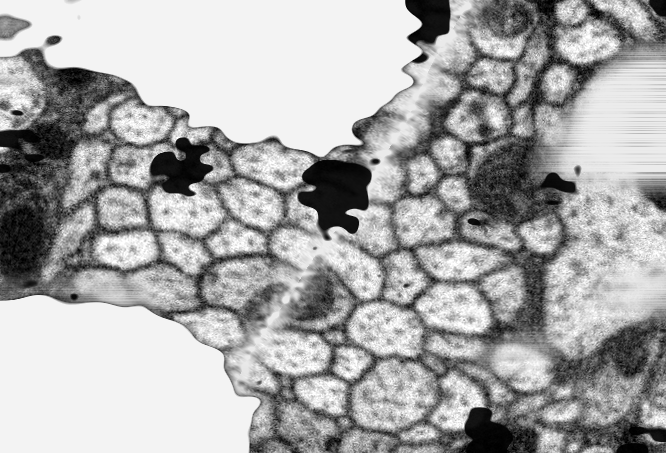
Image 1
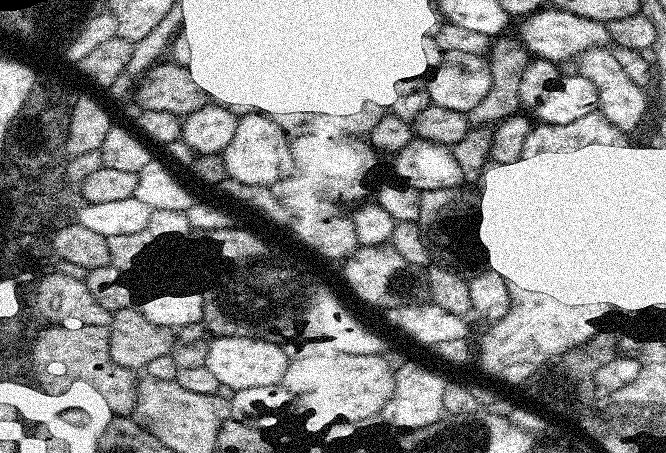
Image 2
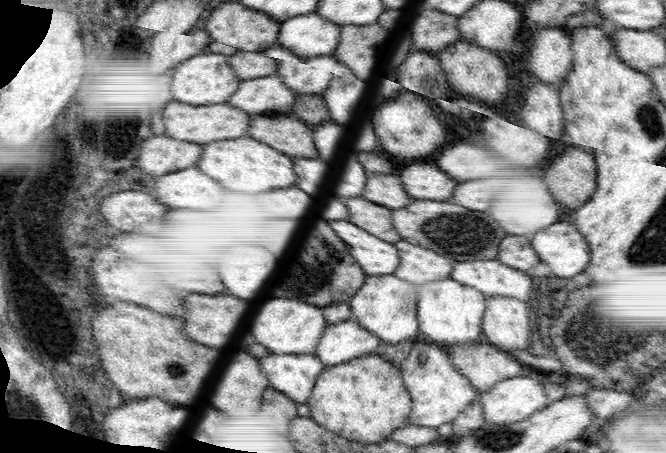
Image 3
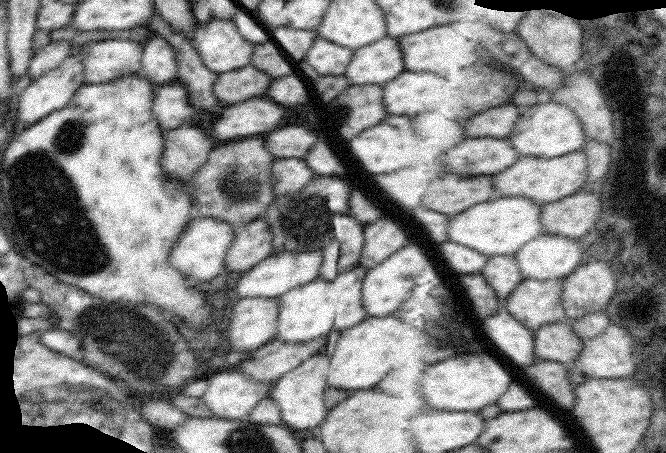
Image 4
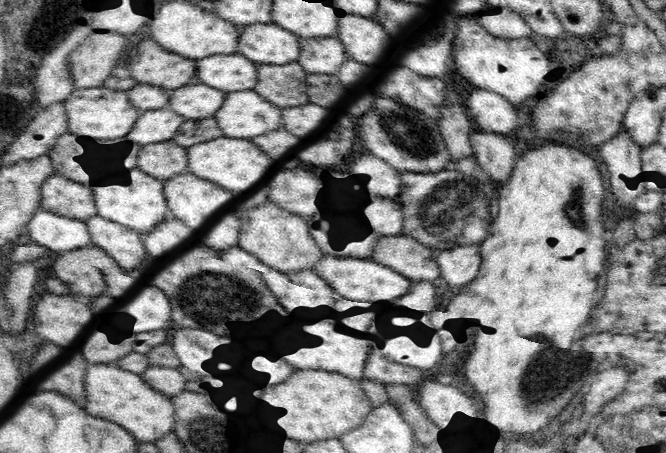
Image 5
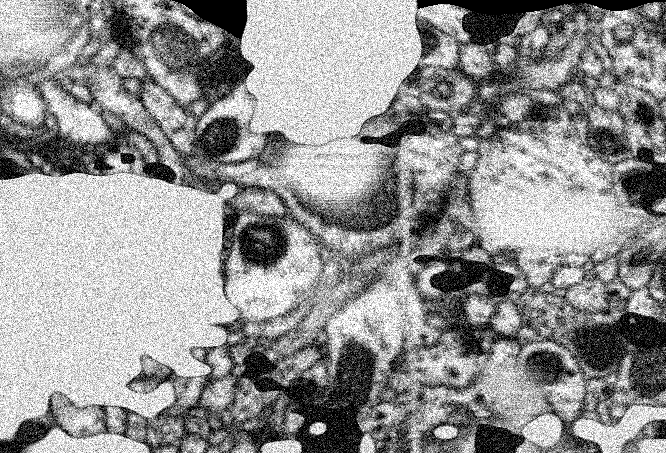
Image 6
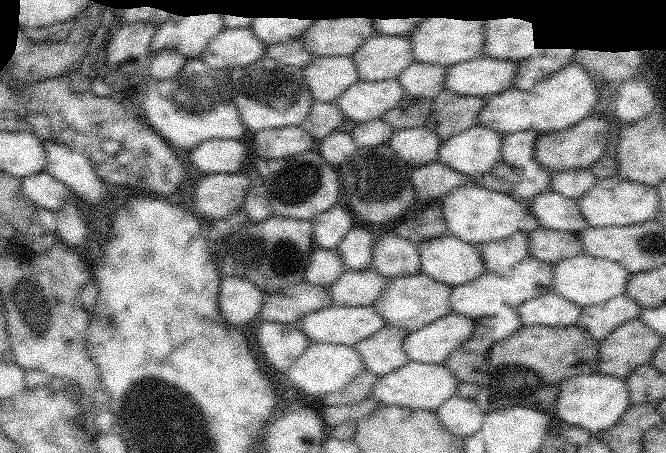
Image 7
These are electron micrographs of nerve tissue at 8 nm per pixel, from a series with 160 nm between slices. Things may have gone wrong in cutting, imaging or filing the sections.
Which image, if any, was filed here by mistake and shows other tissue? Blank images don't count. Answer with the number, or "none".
6

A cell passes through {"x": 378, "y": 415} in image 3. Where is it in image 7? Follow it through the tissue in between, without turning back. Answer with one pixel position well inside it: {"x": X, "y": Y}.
{"x": 411, "y": 444}

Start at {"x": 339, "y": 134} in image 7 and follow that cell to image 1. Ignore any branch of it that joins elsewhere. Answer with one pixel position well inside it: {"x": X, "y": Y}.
{"x": 442, "y": 89}

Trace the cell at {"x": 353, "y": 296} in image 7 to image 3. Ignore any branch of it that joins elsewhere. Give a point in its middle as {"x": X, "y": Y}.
{"x": 460, "y": 234}

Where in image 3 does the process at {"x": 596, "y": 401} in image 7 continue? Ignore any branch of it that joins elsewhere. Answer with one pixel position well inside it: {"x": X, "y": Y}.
{"x": 253, "y": 274}

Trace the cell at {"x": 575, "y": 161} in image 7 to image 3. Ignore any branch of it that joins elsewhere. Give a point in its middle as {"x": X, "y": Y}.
{"x": 232, "y": 25}

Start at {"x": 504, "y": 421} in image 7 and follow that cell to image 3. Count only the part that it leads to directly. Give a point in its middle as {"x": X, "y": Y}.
{"x": 284, "y": 326}

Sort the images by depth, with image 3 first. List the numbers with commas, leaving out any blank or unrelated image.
3, 4, 2, 1, 5, 7

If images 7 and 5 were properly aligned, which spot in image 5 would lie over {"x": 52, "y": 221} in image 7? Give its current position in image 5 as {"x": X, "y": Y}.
{"x": 638, "y": 204}

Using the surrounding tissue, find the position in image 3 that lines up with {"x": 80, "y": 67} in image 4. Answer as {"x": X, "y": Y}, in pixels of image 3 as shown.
{"x": 638, "y": 53}

